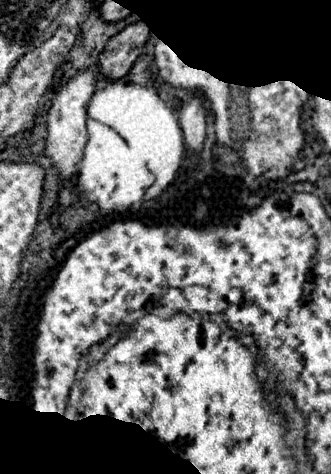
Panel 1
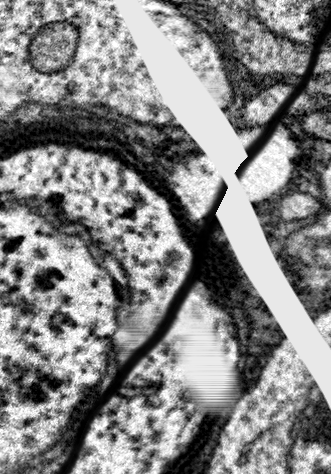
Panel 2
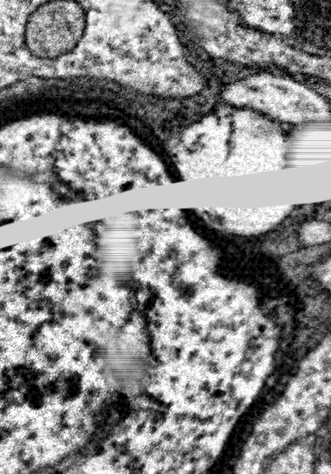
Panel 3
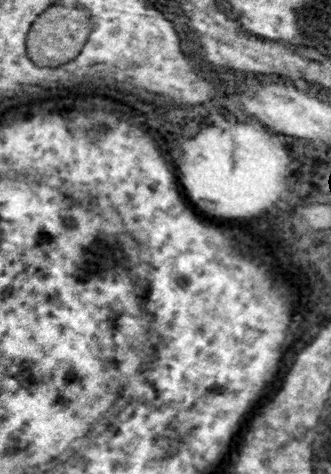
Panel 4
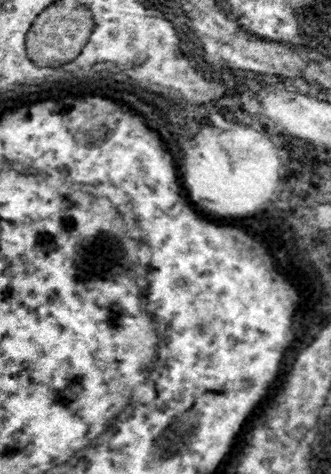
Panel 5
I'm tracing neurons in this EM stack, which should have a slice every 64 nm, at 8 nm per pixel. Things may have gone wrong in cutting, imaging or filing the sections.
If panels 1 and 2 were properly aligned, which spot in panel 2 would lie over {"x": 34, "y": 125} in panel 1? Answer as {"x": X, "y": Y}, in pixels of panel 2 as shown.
{"x": 253, "y": 77}

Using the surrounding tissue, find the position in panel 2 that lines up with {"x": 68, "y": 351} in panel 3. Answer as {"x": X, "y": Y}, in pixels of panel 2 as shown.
{"x": 66, "y": 356}

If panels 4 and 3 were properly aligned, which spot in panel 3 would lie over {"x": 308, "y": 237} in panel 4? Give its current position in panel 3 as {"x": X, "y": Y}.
{"x": 312, "y": 251}

